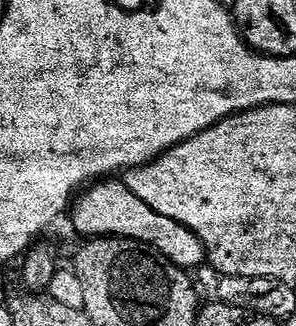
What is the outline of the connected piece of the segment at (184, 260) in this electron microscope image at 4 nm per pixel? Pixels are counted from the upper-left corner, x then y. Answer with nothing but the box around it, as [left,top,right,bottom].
[70,177,206,272]

